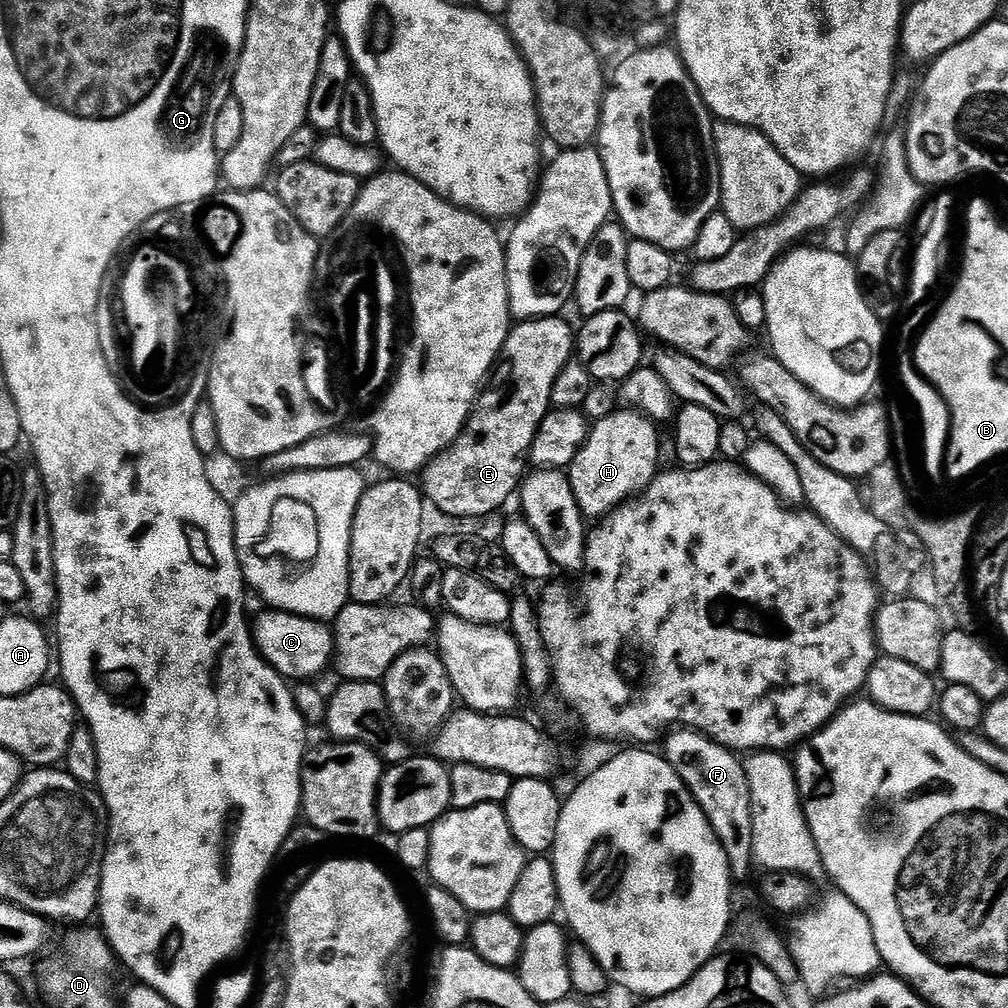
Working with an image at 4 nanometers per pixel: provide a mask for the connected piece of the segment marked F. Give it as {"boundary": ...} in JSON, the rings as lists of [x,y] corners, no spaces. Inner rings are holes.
{"boundary":[[[678,728],[667,736],[664,740],[666,746],[662,748],[664,758],[682,778],[688,792],[710,822],[712,832],[727,856],[733,879],[738,882],[747,881],[750,868],[754,866],[753,816],[752,795],[743,761],[728,748],[692,729]]]}

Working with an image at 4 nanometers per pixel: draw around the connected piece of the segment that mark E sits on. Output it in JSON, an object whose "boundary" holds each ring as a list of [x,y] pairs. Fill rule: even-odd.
{"boundary":[[[543,316],[517,323],[508,333],[503,355],[506,360],[508,356],[508,373],[493,388],[485,387],[481,391],[456,441],[422,469],[422,492],[427,503],[448,516],[488,516],[498,511],[511,496],[513,499],[514,493],[521,487],[526,472],[524,460],[526,464],[538,426],[553,407],[554,382],[569,360],[573,359],[574,328],[560,316]]]}

